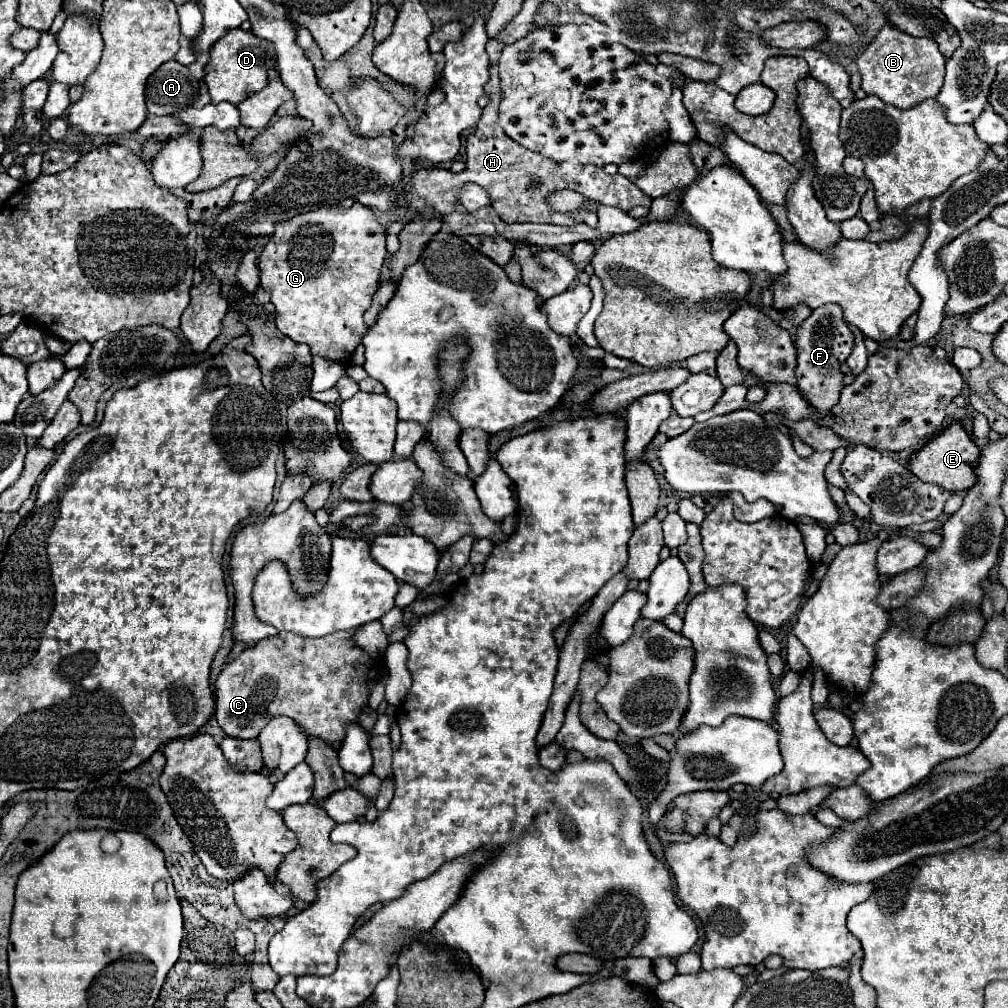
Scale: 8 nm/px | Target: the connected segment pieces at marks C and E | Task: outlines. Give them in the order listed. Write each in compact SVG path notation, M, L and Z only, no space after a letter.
M353 631L333 633L329 637L319 637L319 639L297 637L293 633L279 633L275 637L261 639L255 647L245 649L239 657L235 657L215 681L217 687L215 719L219 727L225 731L225 735L235 739L255 739L271 717L287 715L299 723L305 735L321 737L329 745L337 747L345 737L345 723L357 721L357 715L361 707L367 703L379 671L383 671L383 661L379 663L377 659L371 659L365 651L357 649L351 643L351 633Z
M953 423L949 425L941 435L937 435L933 441L929 441L921 451L917 451L911 461L909 461L909 469L925 483L933 483L939 485L951 493L957 491L967 491L977 483L977 475L975 475L975 467L979 461L979 447L977 443L965 433L965 429L961 427L961 423Z

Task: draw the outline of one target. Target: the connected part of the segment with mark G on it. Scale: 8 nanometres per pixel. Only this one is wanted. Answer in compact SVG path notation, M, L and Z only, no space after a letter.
M357 201L351 207L319 207L277 225L259 257L261 287L271 295L271 303L275 305L277 329L297 343L307 343L313 355L347 361L367 331L363 313L379 289L379 273L387 255L385 237L385 229L373 211Z

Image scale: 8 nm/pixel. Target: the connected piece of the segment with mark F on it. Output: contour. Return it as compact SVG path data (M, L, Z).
M825 305L817 307L809 319L797 329L795 337L797 347L797 387L803 393L803 397L821 413L829 413L837 401L839 393L843 391L843 373L841 365L847 361L853 349L853 335L849 325L843 321L843 311L839 305Z

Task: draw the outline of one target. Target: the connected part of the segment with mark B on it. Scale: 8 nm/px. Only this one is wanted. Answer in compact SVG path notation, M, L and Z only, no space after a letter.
M891 25L881 27L875 39L857 55L857 67L863 77L861 89L897 109L911 109L925 99L937 97L945 77L945 57L935 41L909 37Z

